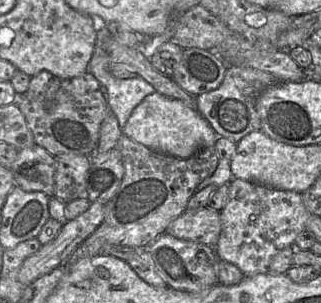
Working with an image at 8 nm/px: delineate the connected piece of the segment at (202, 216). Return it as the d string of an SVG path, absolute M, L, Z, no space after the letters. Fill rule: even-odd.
M210 207L185 211L173 220L166 233L182 240L215 247L221 232L220 212Z

